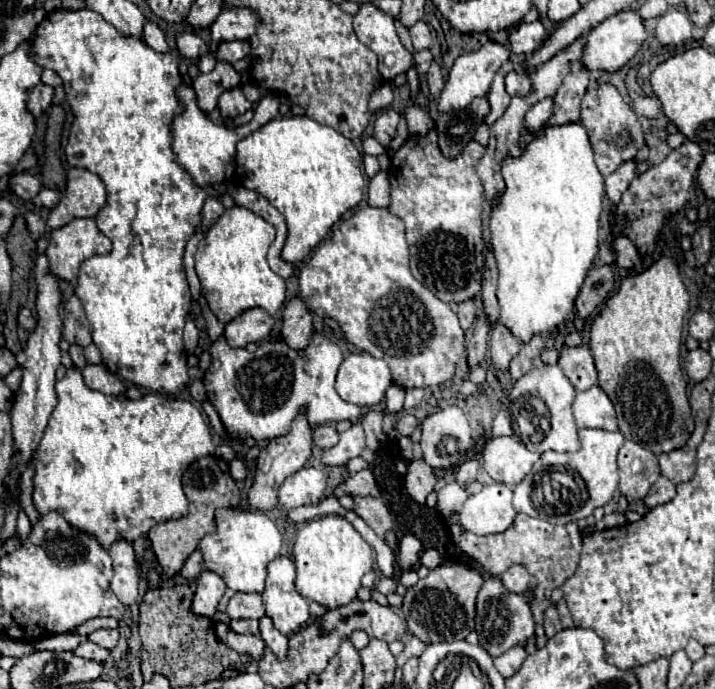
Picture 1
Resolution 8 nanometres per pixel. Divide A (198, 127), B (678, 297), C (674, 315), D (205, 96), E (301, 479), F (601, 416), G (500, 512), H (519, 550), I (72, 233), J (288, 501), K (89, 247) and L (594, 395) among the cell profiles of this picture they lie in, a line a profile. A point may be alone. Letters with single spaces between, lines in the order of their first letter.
A
B C
D
E J
F L
G
H
I K

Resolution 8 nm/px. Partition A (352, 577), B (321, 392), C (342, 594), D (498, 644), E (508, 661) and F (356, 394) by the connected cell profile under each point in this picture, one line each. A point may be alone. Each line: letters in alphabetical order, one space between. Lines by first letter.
A C
B
D
E
F

